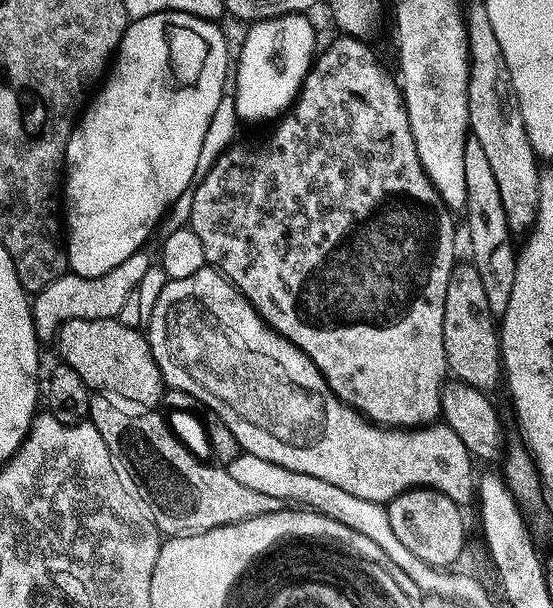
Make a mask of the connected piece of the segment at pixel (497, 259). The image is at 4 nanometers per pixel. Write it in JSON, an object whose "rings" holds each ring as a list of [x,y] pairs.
{"rings":[[[470,138],[466,142],[466,190],[468,191],[468,240],[472,243],[471,263],[476,265],[478,275],[482,277],[486,299],[490,302],[493,316],[502,318],[514,298],[516,281],[516,261],[518,250],[512,240],[510,222],[506,218],[506,206],[502,206],[502,194],[498,194],[498,182],[494,179],[494,169],[482,150],[482,142]]]}

